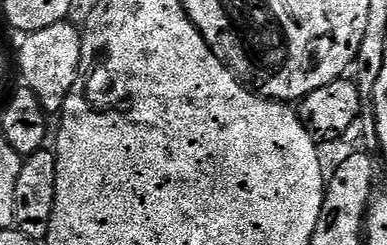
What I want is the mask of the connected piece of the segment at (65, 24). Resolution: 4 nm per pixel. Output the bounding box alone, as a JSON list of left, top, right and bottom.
[18,21,82,113]

